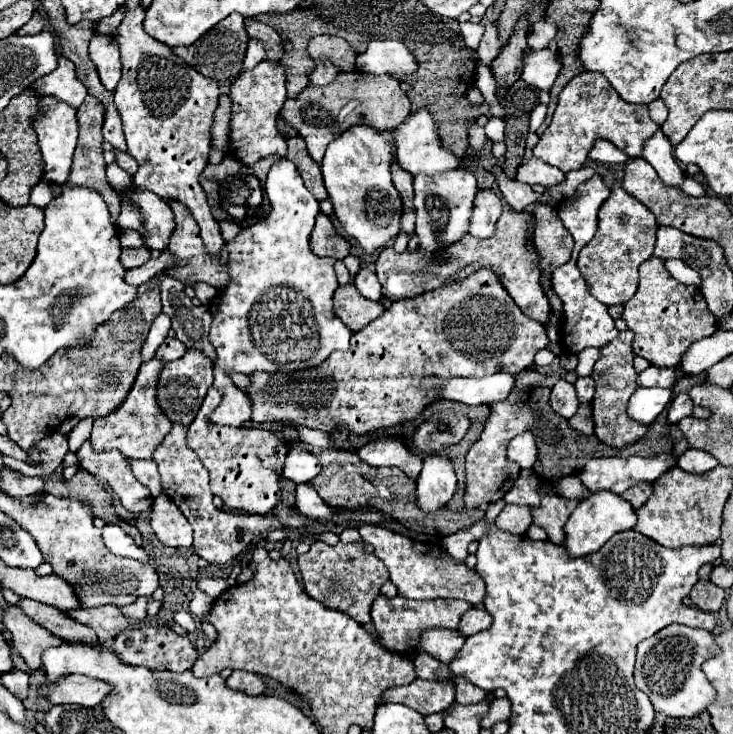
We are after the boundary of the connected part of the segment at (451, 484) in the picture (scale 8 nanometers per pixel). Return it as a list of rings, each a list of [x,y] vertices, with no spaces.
[[[426,457],[424,469],[416,481],[418,507],[424,513],[434,513],[448,505],[456,491],[456,473],[446,457]]]

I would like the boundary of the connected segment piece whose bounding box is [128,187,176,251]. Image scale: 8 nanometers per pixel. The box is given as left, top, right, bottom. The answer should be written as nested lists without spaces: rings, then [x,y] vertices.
[[[134,187],[132,193],[128,193],[128,201],[132,201],[142,215],[142,225],[144,225],[142,241],[144,241],[144,245],[148,249],[164,251],[172,231],[176,229],[170,205],[162,197],[158,197],[156,193],[146,191],[146,189],[138,189],[138,187]]]

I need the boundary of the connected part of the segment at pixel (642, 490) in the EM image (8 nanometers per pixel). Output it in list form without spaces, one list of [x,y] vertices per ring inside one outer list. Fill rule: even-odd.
[[[638,485],[638,487],[624,491],[620,497],[626,499],[634,509],[638,509],[640,505],[644,505],[644,499],[648,499],[650,493],[652,493],[652,485]]]

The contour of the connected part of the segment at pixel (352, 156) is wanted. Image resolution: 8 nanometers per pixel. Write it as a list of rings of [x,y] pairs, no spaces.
[[[354,125],[328,145],[322,159],[322,177],[334,205],[334,215],[366,253],[374,253],[400,233],[402,199],[390,175],[390,157],[394,151],[392,137],[394,131],[376,133],[372,127]]]

